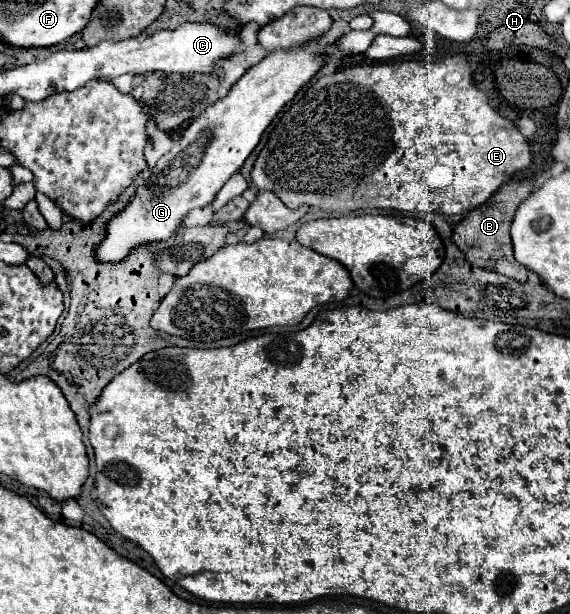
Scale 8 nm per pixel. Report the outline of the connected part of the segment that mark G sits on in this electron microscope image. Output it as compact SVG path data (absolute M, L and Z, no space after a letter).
M310 42L308 46L300 46L298 50L276 50L272 54L268 54L258 66L250 68L234 86L232 90L220 98L218 102L214 102L212 106L208 106L182 134L180 142L168 152L164 154L156 166L152 168L152 176L146 180L146 184L142 188L136 188L136 194L130 198L130 202L116 214L110 218L110 222L106 224L106 238L104 242L98 242L96 250L94 250L94 258L98 262L122 262L126 260L126 256L144 244L152 244L152 242L166 242L168 238L172 238L178 228L182 226L182 222L186 220L188 212L192 208L204 208L212 202L212 198L216 198L216 194L220 192L220 188L224 186L224 182L242 168L244 160L252 154L252 150L256 148L256 144L260 142L264 130L268 128L268 124L274 120L274 116L296 96L296 92L318 72L318 68L324 66L324 54L316 52L316 48L320 46L320 42Z

